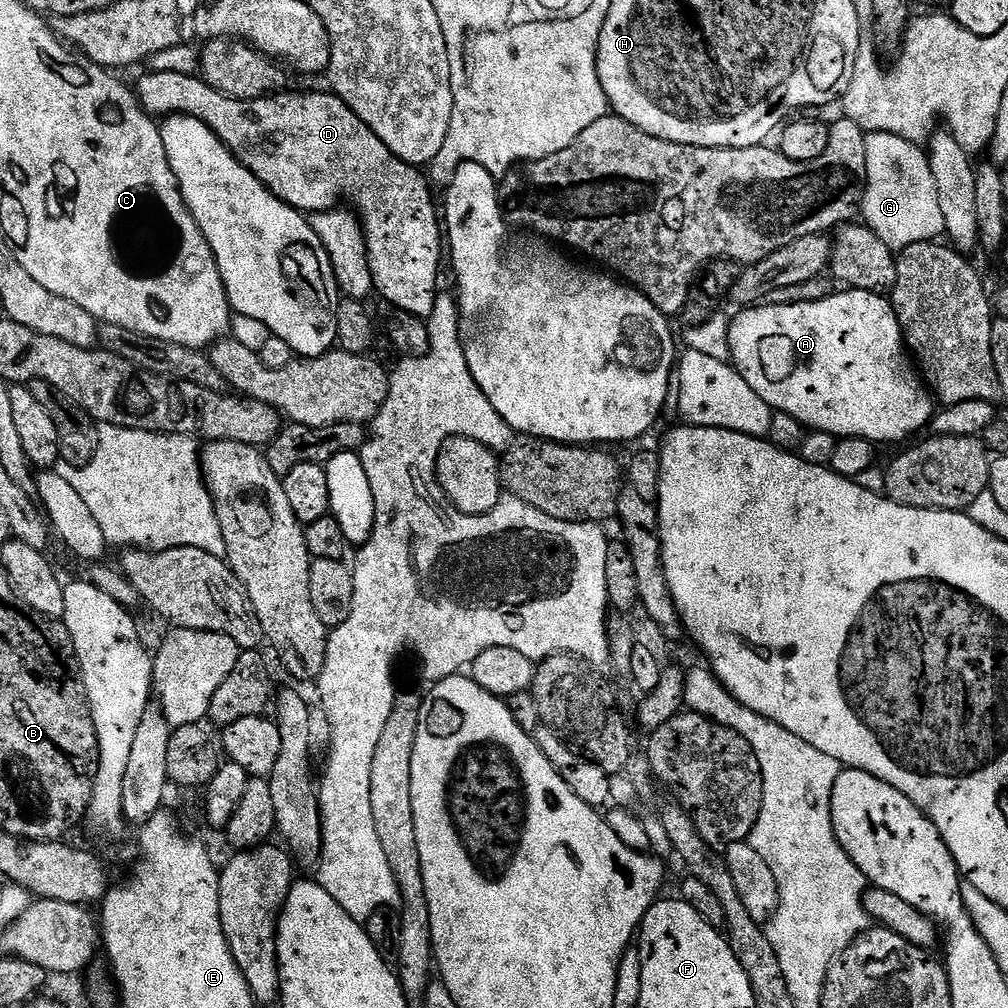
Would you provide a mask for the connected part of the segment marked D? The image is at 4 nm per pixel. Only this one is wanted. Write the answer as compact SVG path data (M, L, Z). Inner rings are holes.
M153 72L134 84L136 97L145 112L153 118L170 116L189 116L198 118L220 141L228 147L250 169L268 191L274 193L282 202L299 212L327 212L328 209L343 205L349 200L360 227L364 229L364 241L368 247L368 265L372 271L375 291L385 296L393 309L409 312L415 316L431 317L436 308L436 283L440 280L440 244L442 248L442 216L438 204L432 201L433 189L430 180L419 167L402 162L342 102L342 98L331 91L292 92L281 90L257 100L235 100L210 86L199 75L190 72Z

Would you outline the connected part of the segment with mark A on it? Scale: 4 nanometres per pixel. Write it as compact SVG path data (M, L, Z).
M854 288L837 291L825 300L818 302L806 302L805 304L765 303L763 306L748 306L737 312L740 313L731 317L732 325L728 335L732 351L731 363L736 371L742 374L742 378L746 378L746 382L750 382L754 394L758 394L758 398L762 398L762 402L769 404L775 411L785 412L798 418L798 422L802 422L805 429L814 432L828 432L837 438L857 436L871 440L877 446L883 446L883 444L896 444L899 440L904 440L907 436L912 436L915 432L920 432L923 428L927 429L931 425L934 415L934 407L932 408L934 397L906 351L904 335L900 329L896 311L893 310L892 301L887 295L879 292L863 292Z

